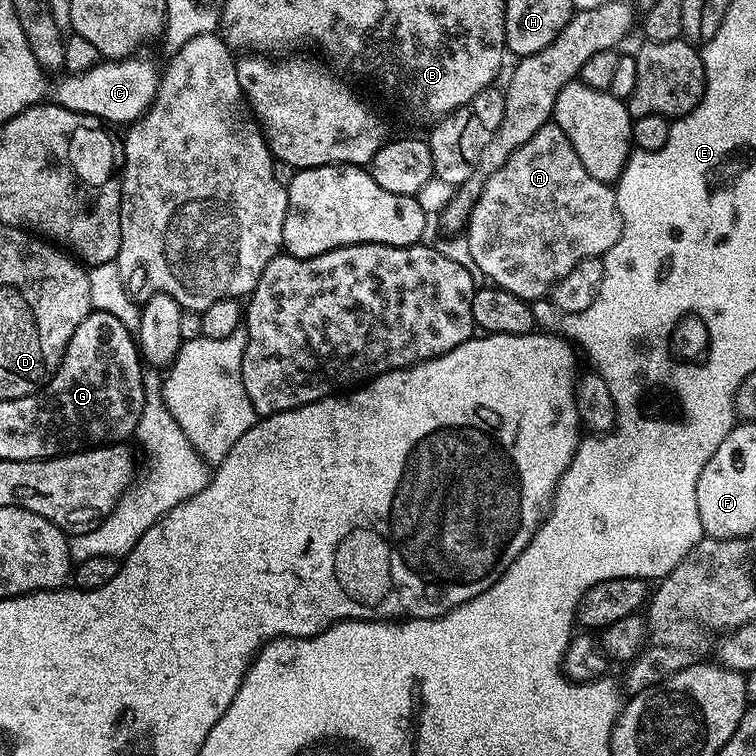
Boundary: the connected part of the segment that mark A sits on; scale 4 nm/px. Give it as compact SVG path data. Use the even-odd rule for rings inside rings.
M549 122L518 150L510 154L508 161L484 181L480 197L468 217L466 235L470 242L470 254L475 271L485 276L485 281L529 302L543 300L578 262L591 256L603 257L605 252L620 240L622 218L616 201L616 189L612 184L598 182L582 166L582 158L574 154L570 138L556 123Z

